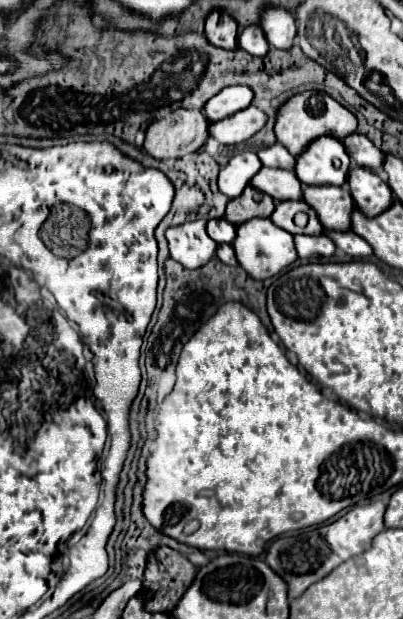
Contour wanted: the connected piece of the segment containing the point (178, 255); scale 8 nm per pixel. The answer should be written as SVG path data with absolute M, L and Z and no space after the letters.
M206 220L186 222L166 230L170 256L184 268L202 268L218 250L218 244L206 234Z

